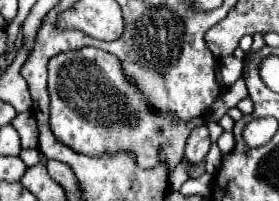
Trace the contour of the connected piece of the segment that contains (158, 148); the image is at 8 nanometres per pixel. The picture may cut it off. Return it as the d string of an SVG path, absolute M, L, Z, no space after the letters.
M96 48L64 52L50 58L48 74L52 130L60 142L66 142L66 146L80 154L98 156L104 152L132 150L142 168L154 168L160 162L176 166L176 162L184 158L188 134L202 124L202 118L188 124L174 124L170 116L154 112L144 102L140 90L136 90L130 78L124 76L120 60Z

